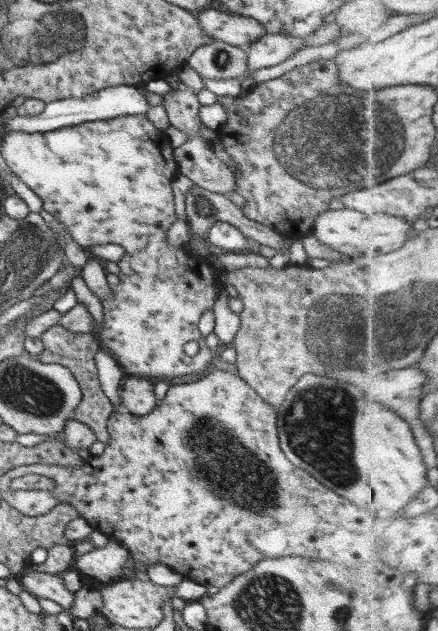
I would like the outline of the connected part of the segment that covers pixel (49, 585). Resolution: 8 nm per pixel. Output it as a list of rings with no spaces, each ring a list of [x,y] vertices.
[[[27,571],[18,575],[17,579],[21,581],[31,594],[43,598],[47,601],[57,602],[63,612],[71,615],[71,606],[75,602],[75,593],[69,591],[63,580],[57,575]]]

